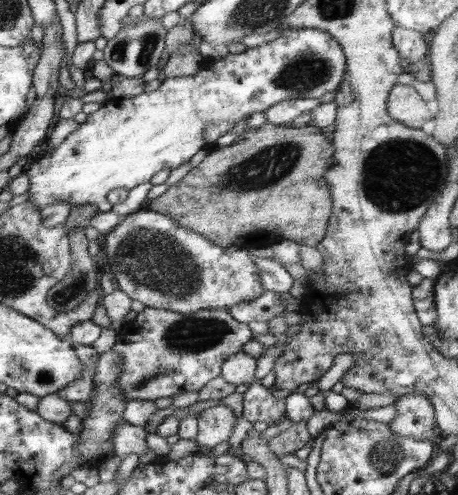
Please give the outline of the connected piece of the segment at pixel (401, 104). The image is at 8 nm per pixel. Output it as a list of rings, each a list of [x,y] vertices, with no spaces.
[[[401,83],[390,91],[388,112],[393,120],[412,129],[422,129],[435,116],[434,107],[424,101],[414,87]]]

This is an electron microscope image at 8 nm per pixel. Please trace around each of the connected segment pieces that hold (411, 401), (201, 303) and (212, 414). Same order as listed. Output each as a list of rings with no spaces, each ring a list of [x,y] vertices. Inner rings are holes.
[[[408,393],[397,399],[397,415],[389,422],[398,436],[413,436],[437,443],[441,437],[435,420],[435,412],[430,401],[422,393]]]
[[[148,208],[124,216],[122,222],[106,234],[104,252],[119,289],[132,300],[150,308],[164,308],[182,314],[194,314],[209,308],[227,310],[235,304],[257,299],[266,291],[254,256],[250,256],[248,249],[214,244],[202,233],[183,227],[174,217]]]
[[[213,406],[196,414],[198,433],[195,442],[207,447],[207,450],[218,446],[230,438],[234,428],[234,412],[228,406]]]

